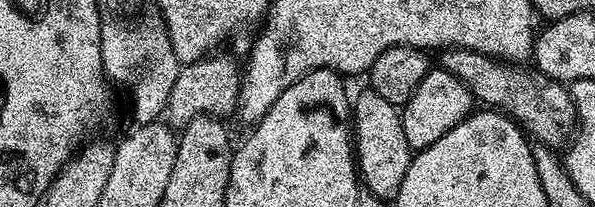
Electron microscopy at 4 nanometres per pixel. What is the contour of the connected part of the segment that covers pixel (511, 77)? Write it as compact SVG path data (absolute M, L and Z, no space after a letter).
M452 47L442 52L442 70L453 73L470 89L480 104L502 109L538 143L552 149L563 149L574 139L577 130L575 102L570 90L556 79L550 79L537 69L523 71L518 63L505 63L492 55L482 55L464 47Z

